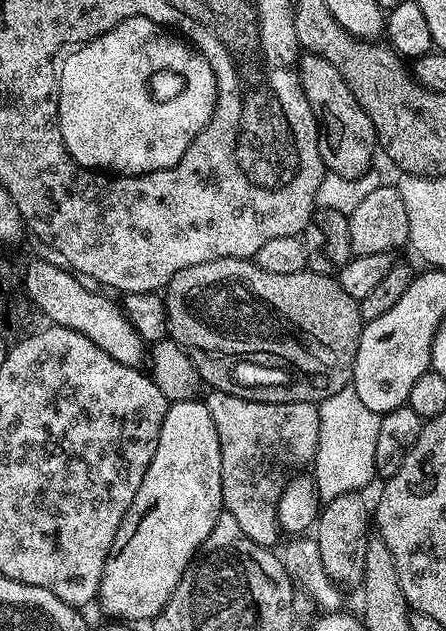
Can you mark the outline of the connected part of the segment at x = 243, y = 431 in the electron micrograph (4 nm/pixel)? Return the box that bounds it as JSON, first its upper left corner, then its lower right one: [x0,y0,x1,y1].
[204,392,319,547]

